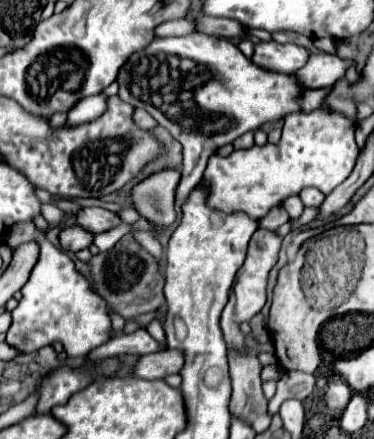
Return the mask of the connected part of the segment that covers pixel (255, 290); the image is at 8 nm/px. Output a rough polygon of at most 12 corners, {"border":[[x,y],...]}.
{"border":[[258,228],[236,274],[222,328],[228,352],[246,354],[240,324],[266,304],[282,236]]}

